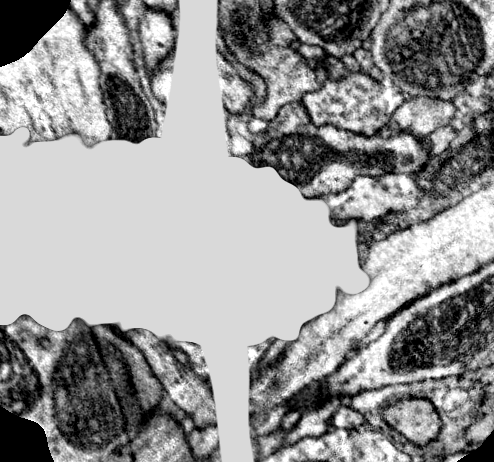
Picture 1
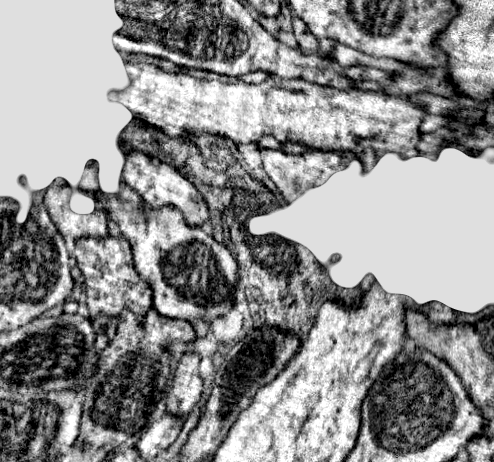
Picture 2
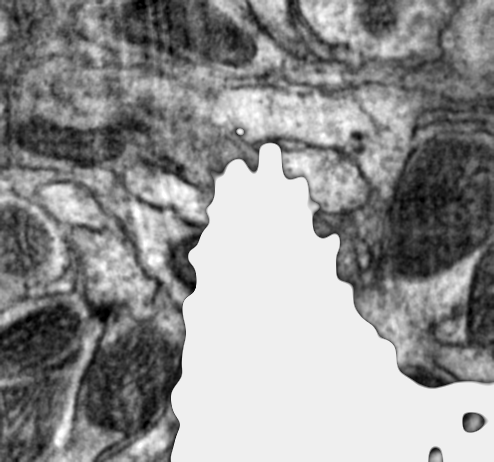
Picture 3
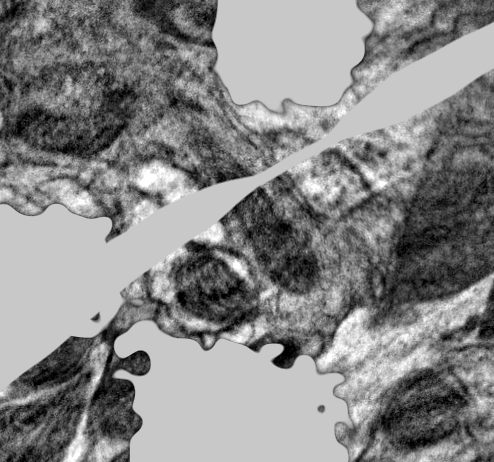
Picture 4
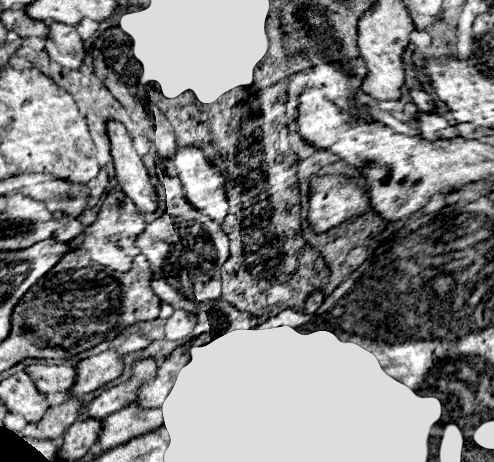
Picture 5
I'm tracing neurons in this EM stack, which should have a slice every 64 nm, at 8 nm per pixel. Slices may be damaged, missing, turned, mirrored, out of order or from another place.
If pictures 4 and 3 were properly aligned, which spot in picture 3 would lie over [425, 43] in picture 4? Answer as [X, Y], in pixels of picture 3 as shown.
[432, 62]

